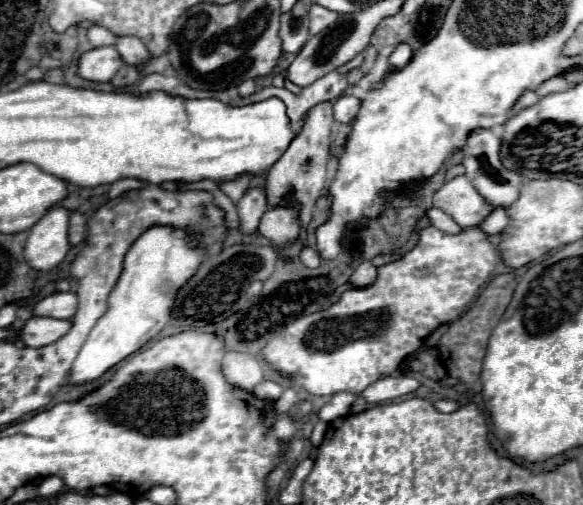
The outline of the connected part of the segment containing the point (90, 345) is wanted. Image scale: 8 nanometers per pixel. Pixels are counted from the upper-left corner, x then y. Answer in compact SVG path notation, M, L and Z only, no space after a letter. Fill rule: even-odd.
M151 226L151 230L145 230L127 250L123 272L107 300L107 312L89 332L71 366L69 380L73 384L97 380L111 366L155 338L171 320L171 306L175 304L179 286L195 276L199 262L207 256L209 250L191 250L191 246L187 246L187 234L183 234L183 230L171 230L171 226Z

